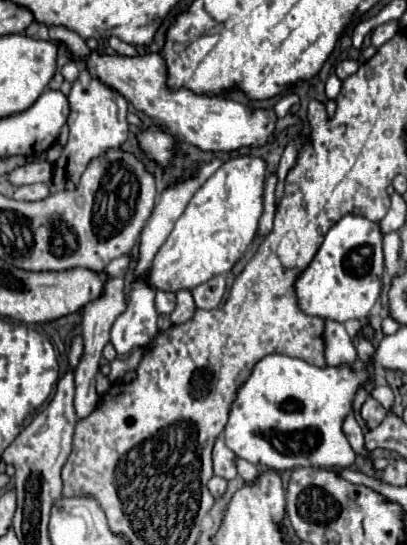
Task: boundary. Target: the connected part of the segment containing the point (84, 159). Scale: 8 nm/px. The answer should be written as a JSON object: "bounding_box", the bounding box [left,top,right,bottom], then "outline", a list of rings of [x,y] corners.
{"bounding_box":[50,68,128,192],"outline":[[[82,68],[78,80],[72,84],[68,102],[70,102],[70,116],[68,116],[70,136],[62,156],[54,164],[54,178],[50,182],[52,192],[76,188],[86,164],[94,156],[106,152],[106,148],[120,148],[128,136],[128,120],[126,120],[128,100],[110,86],[106,86],[104,82],[100,82],[98,78],[90,76],[86,68]]]}

